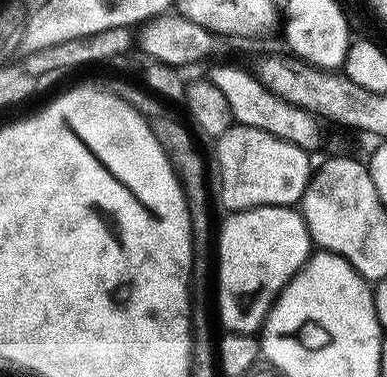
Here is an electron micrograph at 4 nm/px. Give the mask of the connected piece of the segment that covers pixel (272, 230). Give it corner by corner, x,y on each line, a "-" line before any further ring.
257,206
251,210
227,213
225,217
222,231
219,234
217,231
216,234
216,318
226,325
225,329
229,333
257,335
280,292
298,275
298,269
309,260
312,253
310,233
301,213
289,206

